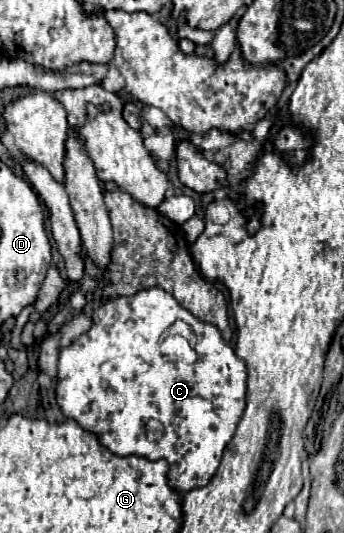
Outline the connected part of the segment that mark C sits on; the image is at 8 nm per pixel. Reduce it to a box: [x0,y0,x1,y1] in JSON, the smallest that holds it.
[56,287,246,493]

